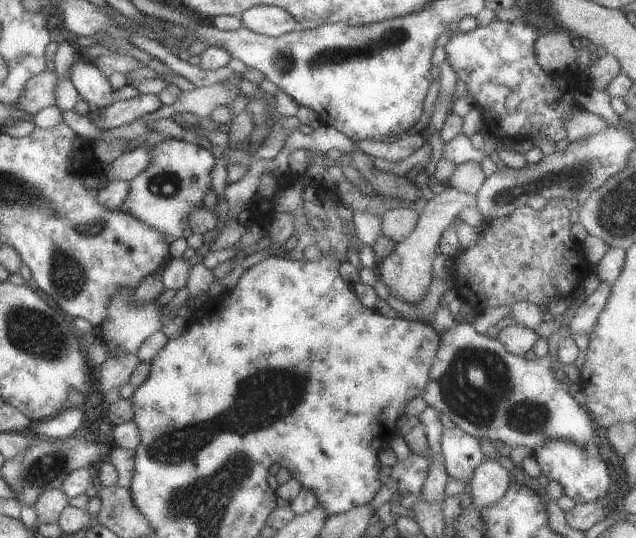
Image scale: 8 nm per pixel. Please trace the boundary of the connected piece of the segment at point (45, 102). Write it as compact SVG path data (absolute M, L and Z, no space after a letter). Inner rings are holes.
M45 70L38 75L32 76L22 88L19 98L16 100L19 109L27 114L35 114L42 108L55 105L55 87L58 74Z

